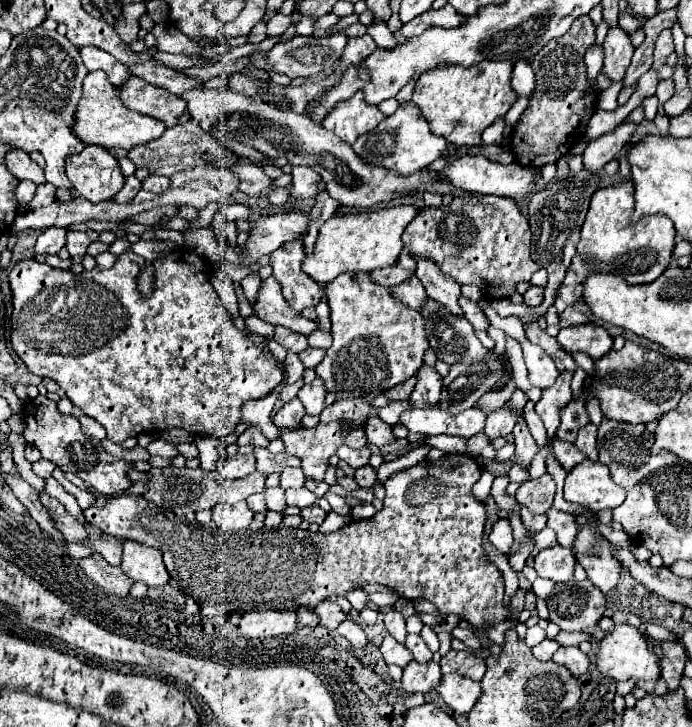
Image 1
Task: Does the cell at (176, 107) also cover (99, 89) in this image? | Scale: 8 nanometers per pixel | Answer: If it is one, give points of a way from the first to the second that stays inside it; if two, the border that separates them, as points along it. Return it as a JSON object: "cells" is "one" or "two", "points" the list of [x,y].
{"cells":"two","points":[[116,87],[117,97],[126,108],[160,120],[161,123],[166,125],[167,129]]}

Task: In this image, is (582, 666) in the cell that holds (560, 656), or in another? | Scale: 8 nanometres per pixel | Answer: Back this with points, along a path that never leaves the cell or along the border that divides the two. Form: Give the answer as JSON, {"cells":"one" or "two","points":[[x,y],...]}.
{"cells":"one","points":[[574,655]]}

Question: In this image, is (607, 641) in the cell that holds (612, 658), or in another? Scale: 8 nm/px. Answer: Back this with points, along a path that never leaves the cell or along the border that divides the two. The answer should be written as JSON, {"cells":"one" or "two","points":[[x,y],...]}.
{"cells":"one","points":[[615,649]]}

